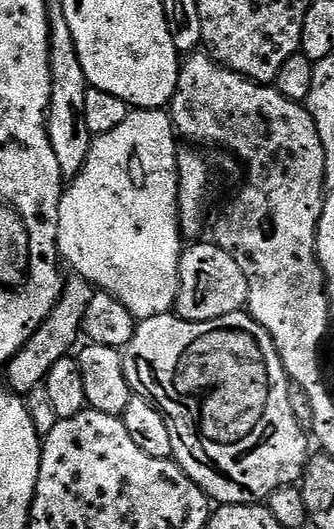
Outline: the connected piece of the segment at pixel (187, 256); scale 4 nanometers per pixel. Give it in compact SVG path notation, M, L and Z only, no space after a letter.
M194 243L194 245L185 250L182 254L182 262L178 268L178 303L176 306L177 316L184 318L186 321L211 321L212 319L220 319L224 315L232 315L247 308L246 300L248 299L248 279L244 279L244 271L240 271L240 266L236 264L236 259L232 259L232 255L228 255L228 251L224 251L220 246L207 243L207 245L198 245L202 243Z

